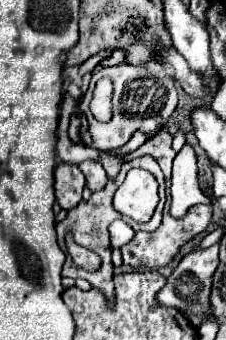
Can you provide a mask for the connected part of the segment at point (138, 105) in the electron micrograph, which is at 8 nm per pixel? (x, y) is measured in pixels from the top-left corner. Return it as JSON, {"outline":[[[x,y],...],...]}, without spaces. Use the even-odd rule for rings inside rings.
{"outline":[[[119,64],[111,68],[101,68],[99,72],[93,74],[93,80],[89,84],[87,94],[83,94],[79,102],[79,118],[81,118],[81,138],[87,146],[91,148],[121,148],[123,144],[129,142],[129,138],[137,132],[143,130],[149,136],[153,136],[173,114],[177,108],[177,88],[173,76],[165,68],[137,68],[129,64]],[[109,76],[115,86],[113,94],[113,120],[109,122],[97,122],[93,114],[89,112],[89,100],[91,100],[91,90],[93,84],[101,78]]]}

